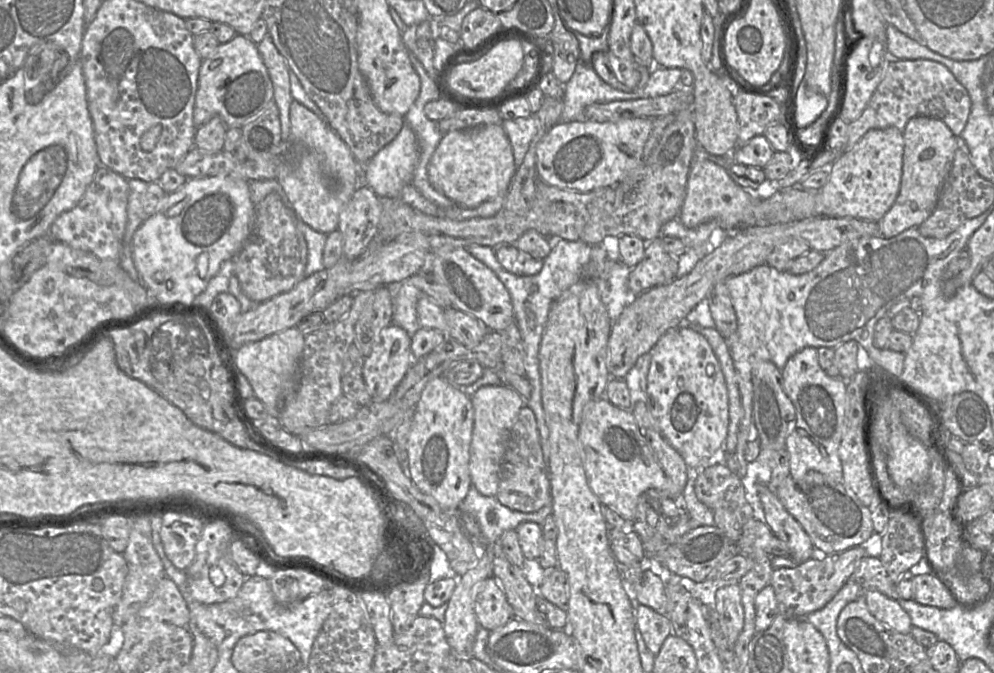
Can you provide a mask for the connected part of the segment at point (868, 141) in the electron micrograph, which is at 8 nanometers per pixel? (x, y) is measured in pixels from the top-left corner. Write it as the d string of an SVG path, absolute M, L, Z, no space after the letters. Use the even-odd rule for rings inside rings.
M896 128L869 130L828 168L826 185L815 194L817 216L878 223L895 203L901 185L904 137Z

